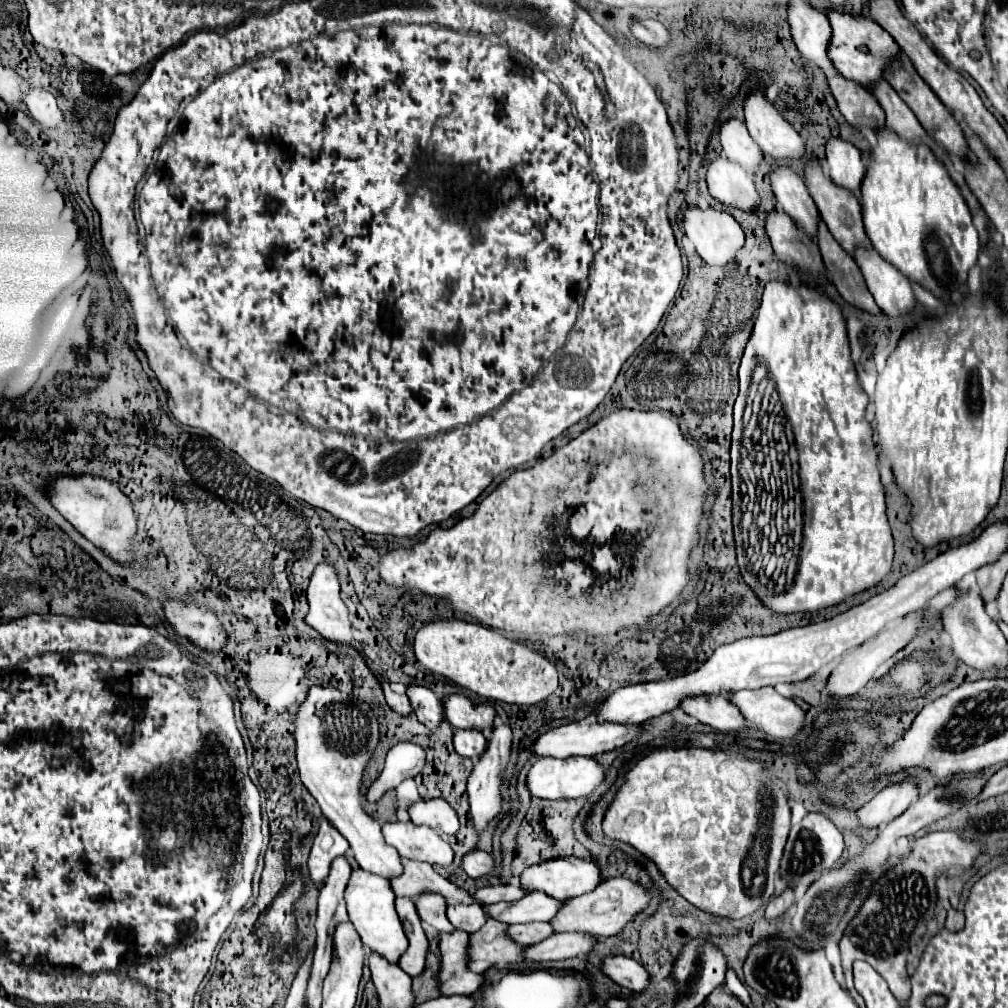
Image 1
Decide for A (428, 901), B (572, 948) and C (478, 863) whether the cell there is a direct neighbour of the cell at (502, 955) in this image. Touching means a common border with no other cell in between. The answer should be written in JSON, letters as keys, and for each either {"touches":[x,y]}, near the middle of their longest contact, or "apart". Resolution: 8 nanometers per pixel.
{"A":"apart","B":{"touches":[522,955]},"C":"apart"}

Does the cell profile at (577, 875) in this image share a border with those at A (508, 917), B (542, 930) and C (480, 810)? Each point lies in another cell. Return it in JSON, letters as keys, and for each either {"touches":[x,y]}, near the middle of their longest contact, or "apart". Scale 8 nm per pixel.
{"A":{"touches":[547,895]},"B":"apart","C":"apart"}

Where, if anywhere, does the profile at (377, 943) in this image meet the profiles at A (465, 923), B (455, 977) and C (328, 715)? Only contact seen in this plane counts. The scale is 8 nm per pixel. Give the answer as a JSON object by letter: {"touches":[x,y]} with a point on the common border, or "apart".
{"A":"apart","B":"apart","C":{"touches":[374,873]}}

